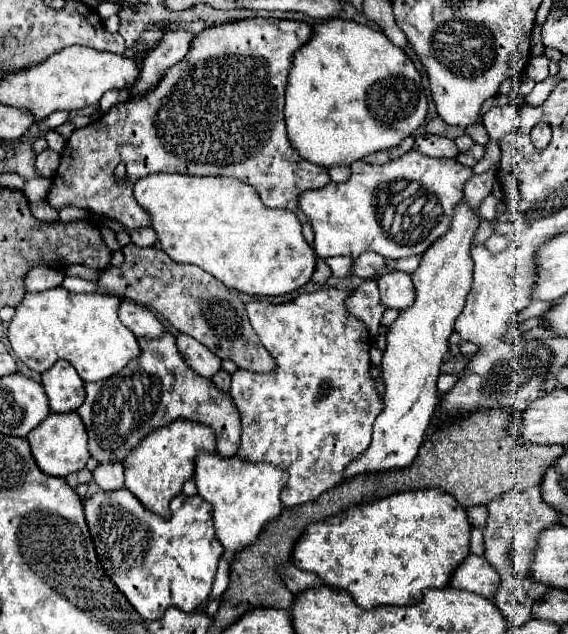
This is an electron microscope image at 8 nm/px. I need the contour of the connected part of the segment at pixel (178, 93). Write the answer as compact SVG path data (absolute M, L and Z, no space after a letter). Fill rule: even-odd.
M256 17L256 19L244 19L244 21L230 21L230 23L222 23L222 25L214 25L204 29L202 33L196 35L190 51L186 53L186 59L182 59L180 63L176 63L174 67L170 67L170 71L166 71L166 75L162 77L162 83L158 83L158 87L154 87L154 91L150 91L150 95L142 95L142 99L128 99L124 103L114 105L110 111L106 111L102 117L98 117L94 123L76 129L70 139L66 141L66 147L62 151L62 159L60 159L60 167L54 175L54 185L50 189L48 195L48 203L56 209L64 207L64 205L74 205L86 211L92 211L96 215L104 215L110 219L120 221L122 225L126 225L128 229L138 229L138 227L148 227L150 225L150 217L148 213L142 211L142 207L136 203L136 199L132 197L132 185L152 173L186 173L186 175L222 175L222 177L234 177L240 179L248 185L252 185L262 203L266 207L282 207L282 209L290 209L294 211L298 205L298 197L308 191L308 189L320 189L324 185L330 183L330 175L326 167L314 165L310 161L306 161L304 157L298 155L298 151L294 151L294 147L288 141L286 135L286 125L284 125L284 87L286 87L286 79L290 73L290 63L292 63L292 55L298 47L302 47L302 43L306 43L306 39L310 39L312 35L312 25L302 23L302 21L288 21L288 19L264 19L264 17ZM118 163L126 163L126 179L116 183L114 177L114 169Z

